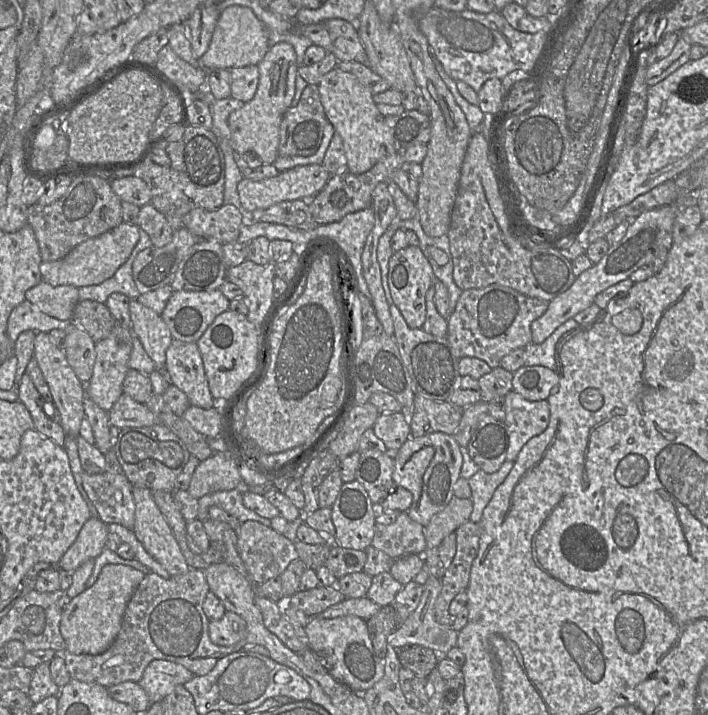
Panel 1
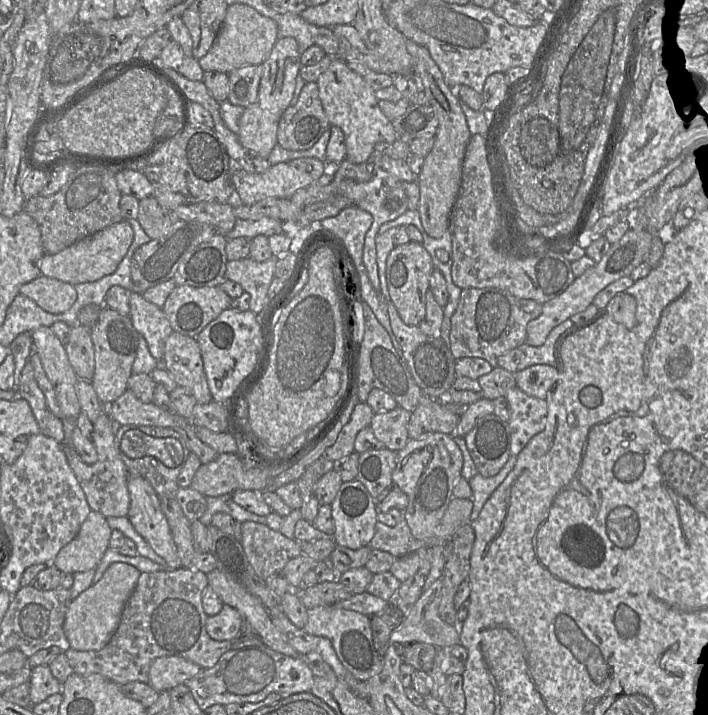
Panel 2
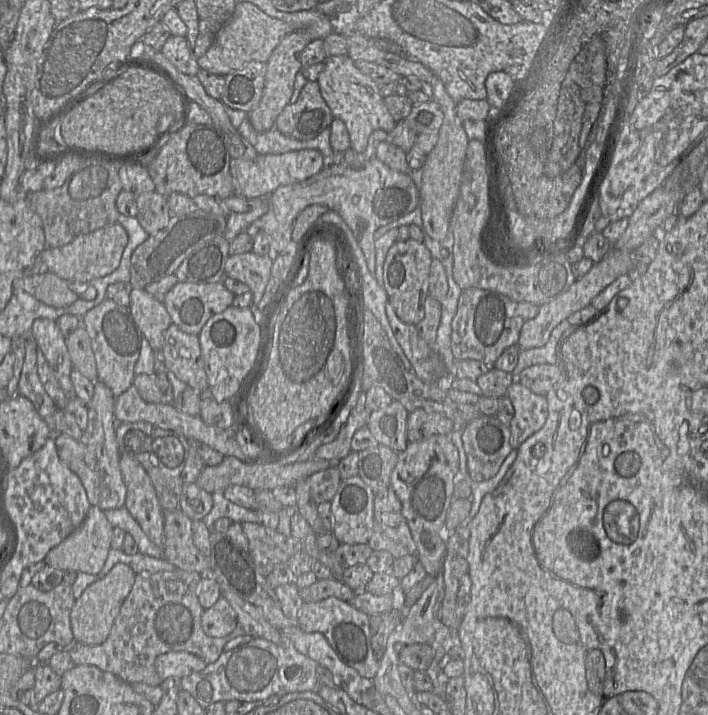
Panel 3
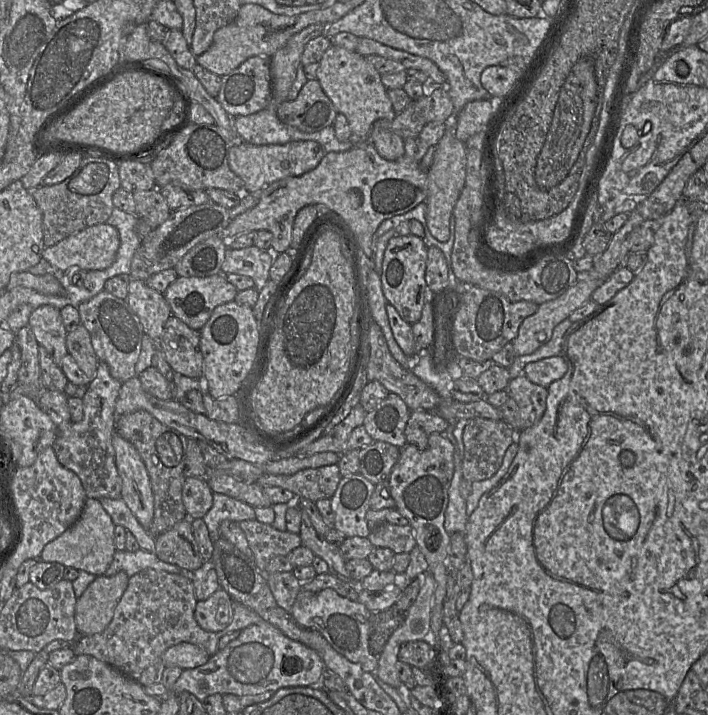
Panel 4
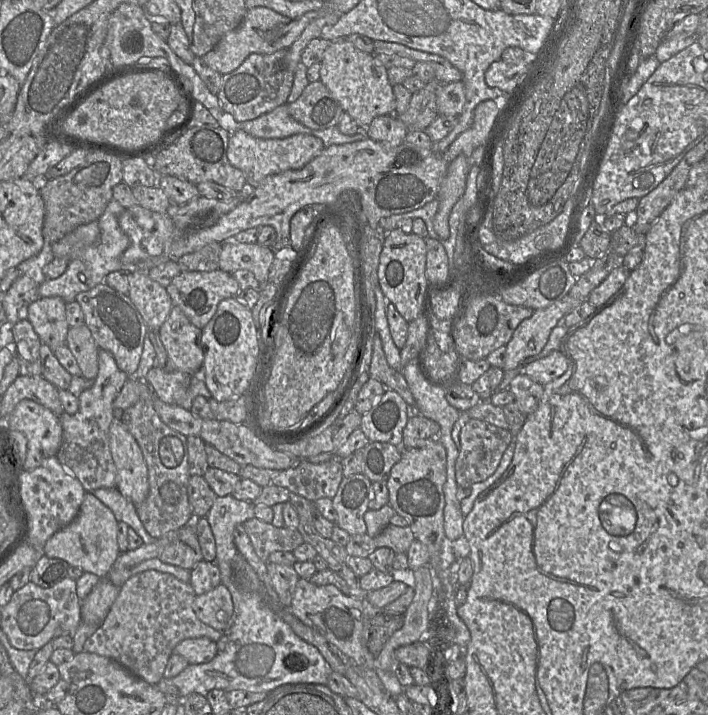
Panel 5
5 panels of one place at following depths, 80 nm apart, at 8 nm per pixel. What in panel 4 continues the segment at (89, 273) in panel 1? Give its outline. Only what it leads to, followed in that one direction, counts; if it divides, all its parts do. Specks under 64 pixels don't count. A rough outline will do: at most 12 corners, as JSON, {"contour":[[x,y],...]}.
{"contour":[[97,224],[45,248],[61,271],[104,270],[115,261],[118,230]]}

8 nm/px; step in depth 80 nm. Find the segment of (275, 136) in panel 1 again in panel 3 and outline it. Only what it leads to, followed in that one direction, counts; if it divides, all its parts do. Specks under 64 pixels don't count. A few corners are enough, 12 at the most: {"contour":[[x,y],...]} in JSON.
{"contour":[[307,33],[286,35],[266,62],[259,105],[248,113],[255,131],[275,126],[290,103]]}

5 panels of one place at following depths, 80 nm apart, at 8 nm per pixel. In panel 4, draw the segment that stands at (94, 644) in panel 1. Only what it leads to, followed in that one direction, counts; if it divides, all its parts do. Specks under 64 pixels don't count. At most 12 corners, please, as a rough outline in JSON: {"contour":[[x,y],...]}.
{"contour":[[97,576],[76,602],[78,635],[106,629],[129,579]]}

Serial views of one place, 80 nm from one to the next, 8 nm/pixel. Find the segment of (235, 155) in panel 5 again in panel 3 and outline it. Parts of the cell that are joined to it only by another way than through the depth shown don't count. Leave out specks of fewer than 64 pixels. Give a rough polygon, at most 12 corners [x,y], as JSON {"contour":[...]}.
{"contour":[[316,149],[232,158],[236,193],[269,196],[325,167]]}

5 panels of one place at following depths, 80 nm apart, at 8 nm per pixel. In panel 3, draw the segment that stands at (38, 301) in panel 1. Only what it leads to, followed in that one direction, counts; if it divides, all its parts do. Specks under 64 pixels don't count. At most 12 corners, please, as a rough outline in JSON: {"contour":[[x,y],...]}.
{"contour":[[48,271],[16,279],[23,289],[55,308],[77,300],[67,281]]}

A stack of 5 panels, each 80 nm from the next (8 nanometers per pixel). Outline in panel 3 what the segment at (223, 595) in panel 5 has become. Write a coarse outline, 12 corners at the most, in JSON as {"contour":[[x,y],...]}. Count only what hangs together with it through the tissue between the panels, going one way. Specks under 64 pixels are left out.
{"contour":[[221,596],[203,611],[207,635],[225,637],[236,628],[237,615]]}

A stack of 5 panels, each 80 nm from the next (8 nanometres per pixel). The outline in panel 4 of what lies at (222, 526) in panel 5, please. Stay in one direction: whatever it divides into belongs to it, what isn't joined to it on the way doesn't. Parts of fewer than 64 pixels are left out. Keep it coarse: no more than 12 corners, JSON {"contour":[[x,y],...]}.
{"contour":[[213,492],[213,505],[202,518],[212,544],[225,520],[255,520],[254,507]]}

